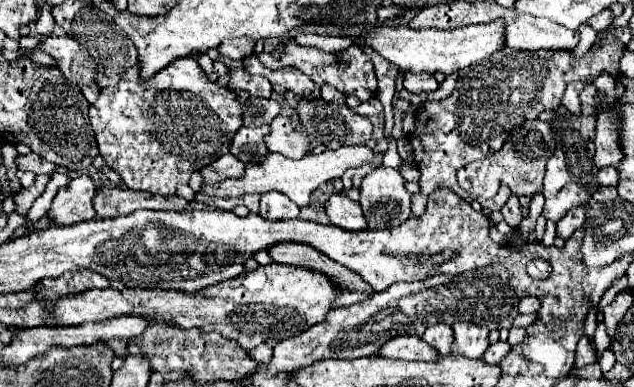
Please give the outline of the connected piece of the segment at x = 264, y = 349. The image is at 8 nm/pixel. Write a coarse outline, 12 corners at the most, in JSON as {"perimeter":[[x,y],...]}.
{"perimeter":[[267,343],[249,351],[257,363],[269,363],[273,349]]}

